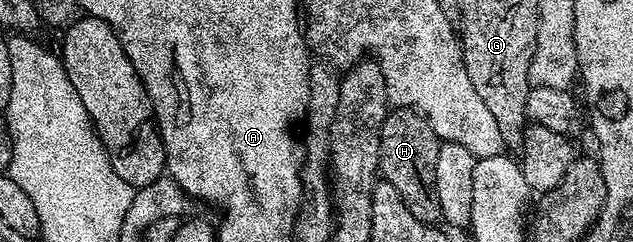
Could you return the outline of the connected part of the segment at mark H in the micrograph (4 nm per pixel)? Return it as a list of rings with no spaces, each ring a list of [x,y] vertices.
[[[393,108],[380,125],[379,176],[394,186],[402,195],[402,203],[410,207],[414,219],[429,223],[441,220],[438,207],[438,191],[434,187],[434,163],[438,163],[438,151],[442,142],[434,135],[434,127],[414,109]]]

